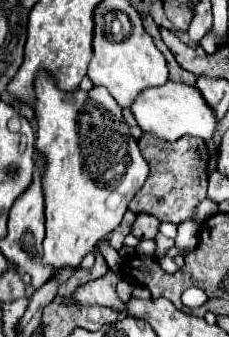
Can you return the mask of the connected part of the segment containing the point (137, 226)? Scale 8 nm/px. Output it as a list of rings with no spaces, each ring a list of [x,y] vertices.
[[[142,213],[136,217],[132,225],[132,235],[138,239],[154,239],[158,233],[158,227],[160,227],[160,221],[154,215]]]

